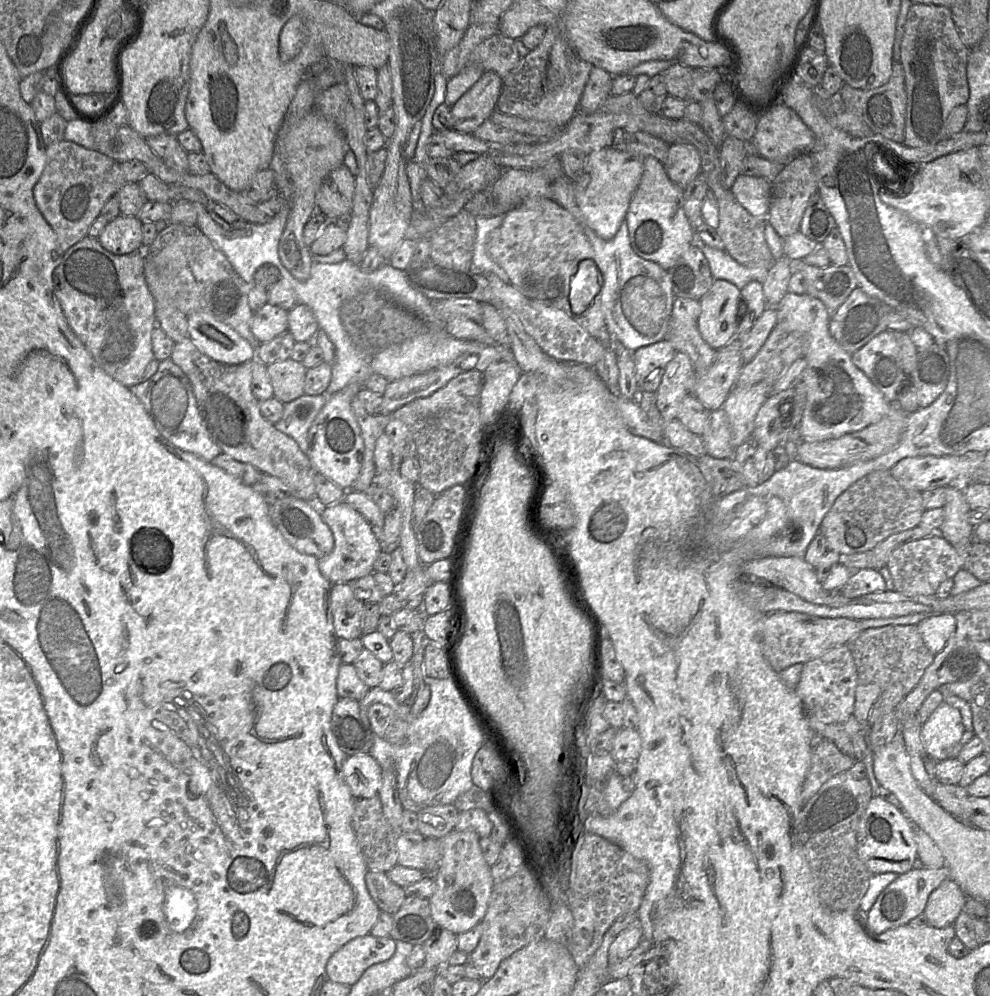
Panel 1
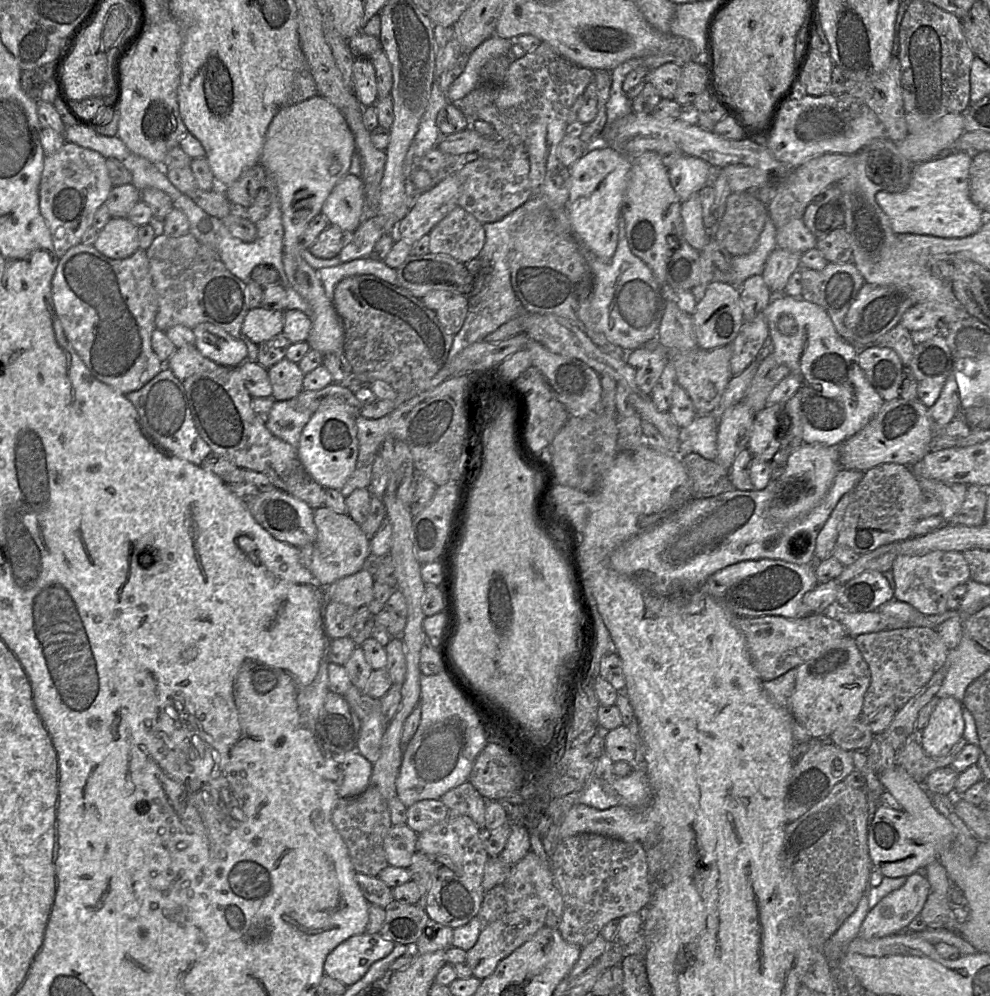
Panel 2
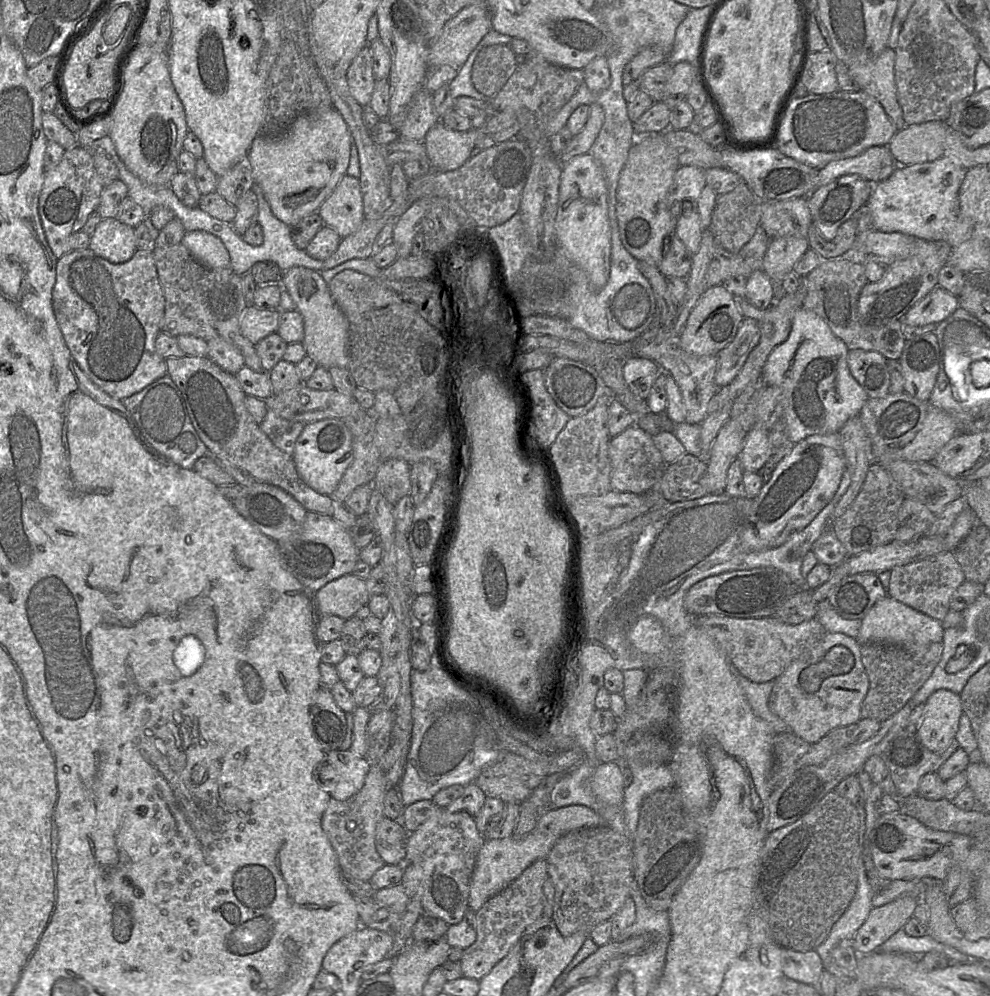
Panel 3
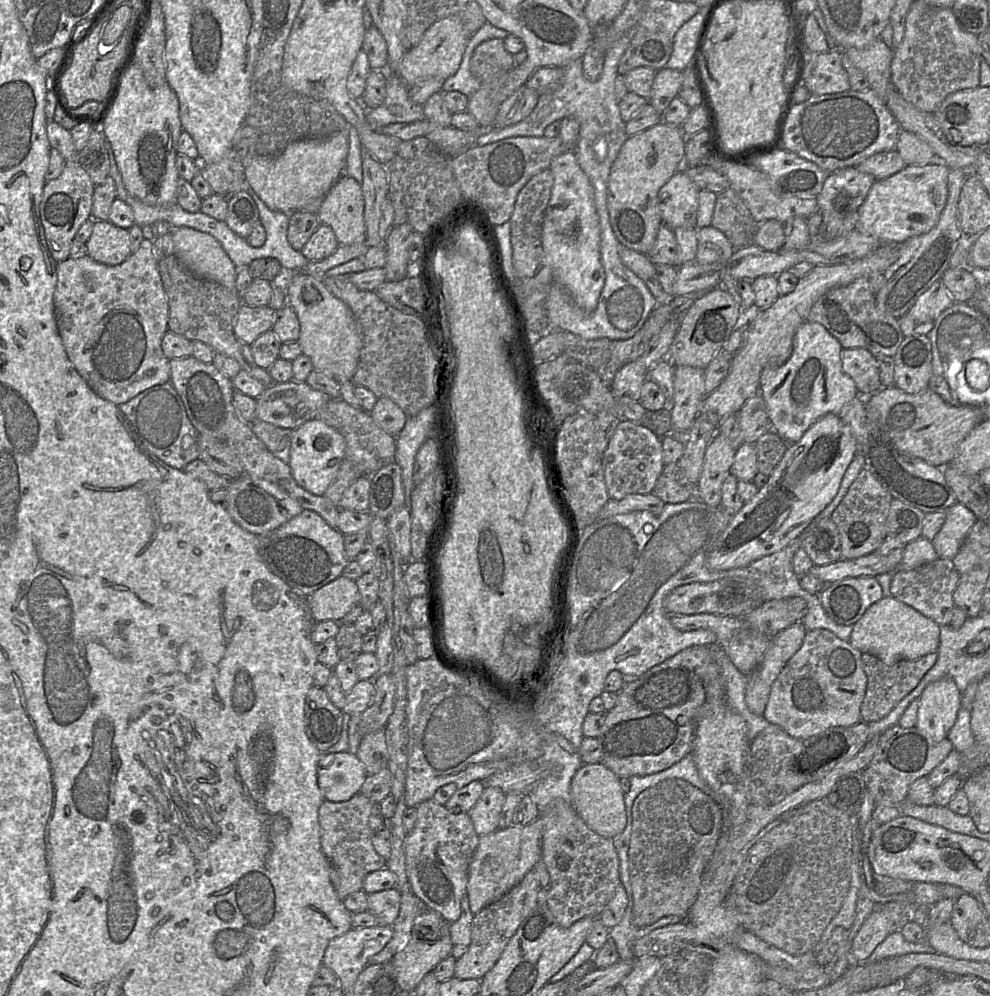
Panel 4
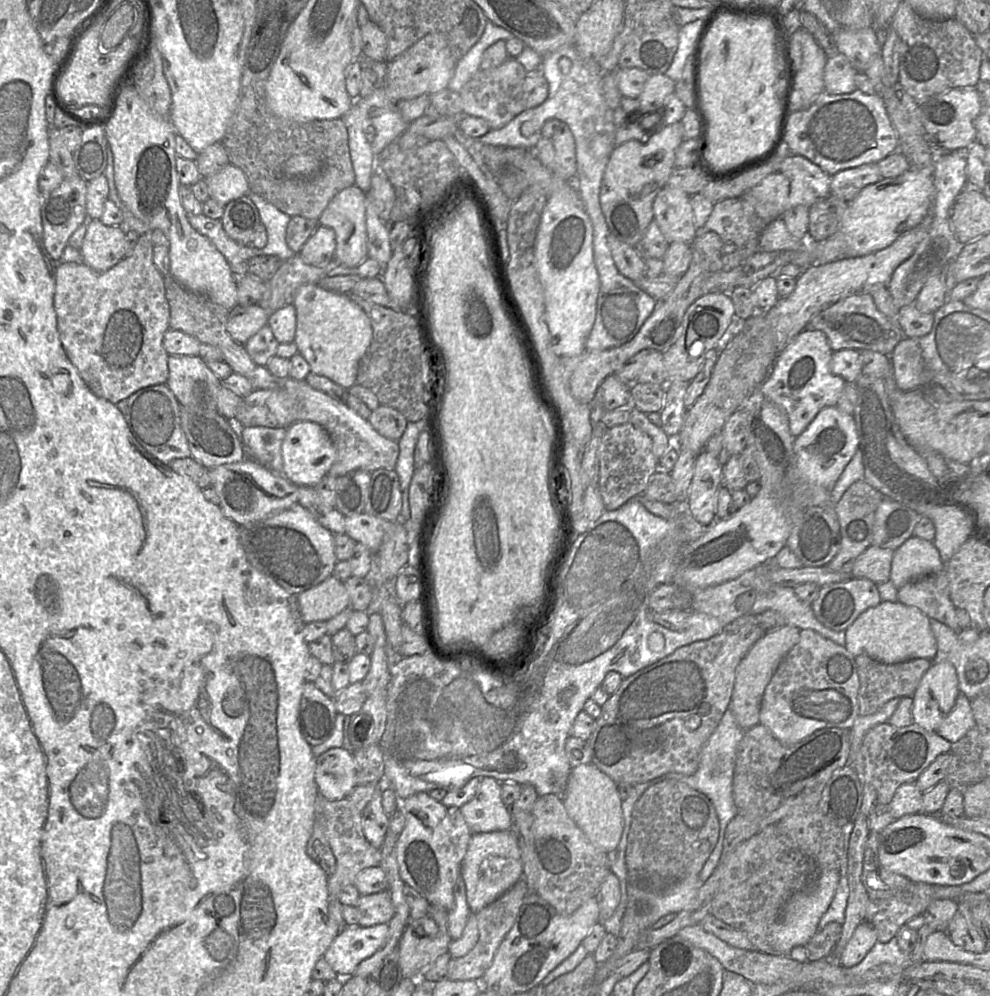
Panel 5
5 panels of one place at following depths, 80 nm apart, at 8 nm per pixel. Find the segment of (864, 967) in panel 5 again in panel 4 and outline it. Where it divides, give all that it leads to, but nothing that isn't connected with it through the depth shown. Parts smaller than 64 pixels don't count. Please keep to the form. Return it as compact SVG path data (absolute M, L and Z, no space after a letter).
M900 930L890 933L871 953L864 963L874 963L886 958L909 953L934 952L927 940L908 942Z

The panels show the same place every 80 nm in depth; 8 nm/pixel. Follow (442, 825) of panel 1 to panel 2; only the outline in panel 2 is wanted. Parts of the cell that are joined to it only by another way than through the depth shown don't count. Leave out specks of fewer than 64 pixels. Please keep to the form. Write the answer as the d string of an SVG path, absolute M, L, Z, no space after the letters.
M424 799L407 808L406 824L419 834L448 816L450 816L450 808L439 799Z

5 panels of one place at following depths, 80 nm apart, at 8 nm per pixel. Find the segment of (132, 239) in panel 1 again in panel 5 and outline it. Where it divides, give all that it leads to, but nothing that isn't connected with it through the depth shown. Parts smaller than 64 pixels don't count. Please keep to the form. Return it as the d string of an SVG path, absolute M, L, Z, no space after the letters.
M88 220L80 248L83 262L96 272L105 272L125 257L125 228L107 226L100 220Z

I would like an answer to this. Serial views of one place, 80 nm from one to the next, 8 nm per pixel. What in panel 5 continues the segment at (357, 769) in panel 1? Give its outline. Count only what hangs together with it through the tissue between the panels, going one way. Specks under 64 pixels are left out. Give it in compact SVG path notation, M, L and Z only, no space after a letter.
M331 748L317 757L315 782L319 794L329 801L347 797L357 786L353 753L344 748Z

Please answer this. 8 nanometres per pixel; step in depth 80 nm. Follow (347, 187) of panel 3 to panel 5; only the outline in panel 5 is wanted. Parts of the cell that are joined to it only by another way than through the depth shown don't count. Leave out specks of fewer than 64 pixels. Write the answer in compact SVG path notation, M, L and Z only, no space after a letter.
M354 184L337 193L317 220L319 225L334 231L336 239L334 260L340 265L357 267L368 257L365 209L366 195Z

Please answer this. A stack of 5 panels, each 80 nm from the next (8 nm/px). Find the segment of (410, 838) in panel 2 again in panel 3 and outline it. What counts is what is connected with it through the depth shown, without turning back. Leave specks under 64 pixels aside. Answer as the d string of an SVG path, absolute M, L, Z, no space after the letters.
M403 814L402 822L384 817L377 824L375 833L375 846L378 854L384 860L385 864L403 865L405 862L406 843L408 836L409 832L403 826Z

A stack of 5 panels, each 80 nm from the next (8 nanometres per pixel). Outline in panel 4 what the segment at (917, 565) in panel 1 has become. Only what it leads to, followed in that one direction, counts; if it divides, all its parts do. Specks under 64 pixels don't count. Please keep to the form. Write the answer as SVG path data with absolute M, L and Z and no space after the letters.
M938 558L914 570L896 570L892 574L891 595L898 601L933 620L938 625L949 625L953 609L955 608L953 593L959 578L960 574L952 560Z

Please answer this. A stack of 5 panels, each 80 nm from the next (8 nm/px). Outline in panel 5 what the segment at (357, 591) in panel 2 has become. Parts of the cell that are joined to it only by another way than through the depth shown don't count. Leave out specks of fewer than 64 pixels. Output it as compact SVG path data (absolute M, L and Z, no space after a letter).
M332 575L296 597L305 624L326 622L350 605L349 595L344 583Z

